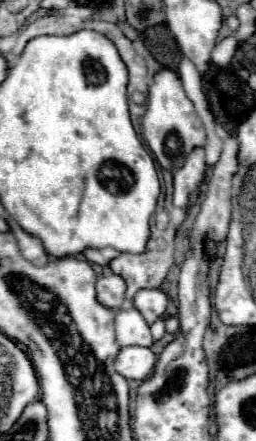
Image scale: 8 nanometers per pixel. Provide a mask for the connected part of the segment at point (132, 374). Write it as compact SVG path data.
M121 347L115 357L115 371L125 379L143 381L155 367L157 357L147 347Z

